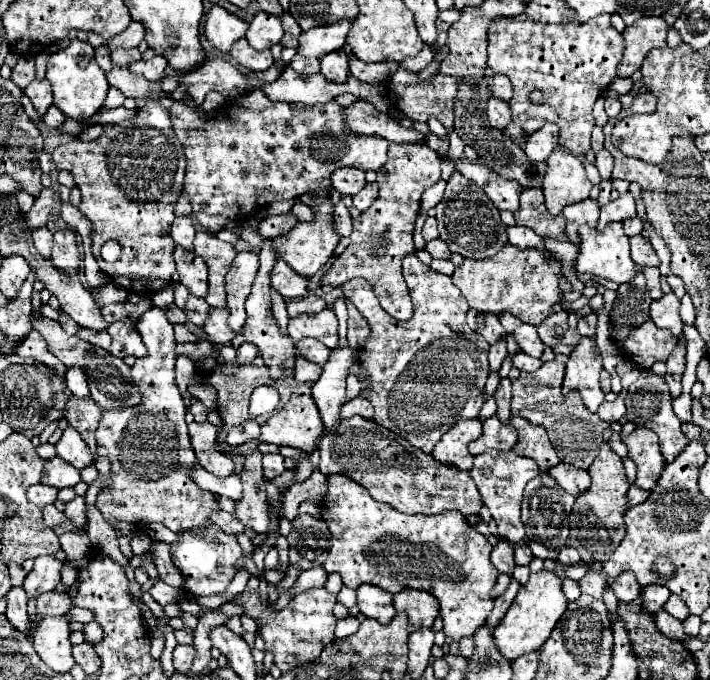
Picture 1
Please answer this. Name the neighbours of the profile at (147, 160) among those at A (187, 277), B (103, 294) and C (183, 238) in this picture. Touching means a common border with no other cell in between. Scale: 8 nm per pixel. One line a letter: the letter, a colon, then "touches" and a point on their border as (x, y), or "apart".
A: touches (174, 259)
B: touches (119, 286)
C: touches (170, 233)

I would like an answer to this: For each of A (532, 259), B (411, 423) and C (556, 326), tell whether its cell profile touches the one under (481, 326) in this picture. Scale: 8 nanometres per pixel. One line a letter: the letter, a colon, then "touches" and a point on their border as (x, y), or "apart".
A: touches (483, 311)
B: touches (474, 331)
C: apart

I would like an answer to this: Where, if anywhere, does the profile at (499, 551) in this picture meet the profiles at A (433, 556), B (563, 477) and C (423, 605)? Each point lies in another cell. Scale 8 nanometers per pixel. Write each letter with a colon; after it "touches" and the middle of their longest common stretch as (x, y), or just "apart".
A: touches (491, 560)
B: apart
C: apart

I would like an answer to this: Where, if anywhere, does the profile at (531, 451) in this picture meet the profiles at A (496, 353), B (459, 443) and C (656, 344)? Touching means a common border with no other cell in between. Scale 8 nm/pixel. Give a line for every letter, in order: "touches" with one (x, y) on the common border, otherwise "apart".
A: apart
B: apart
C: apart

